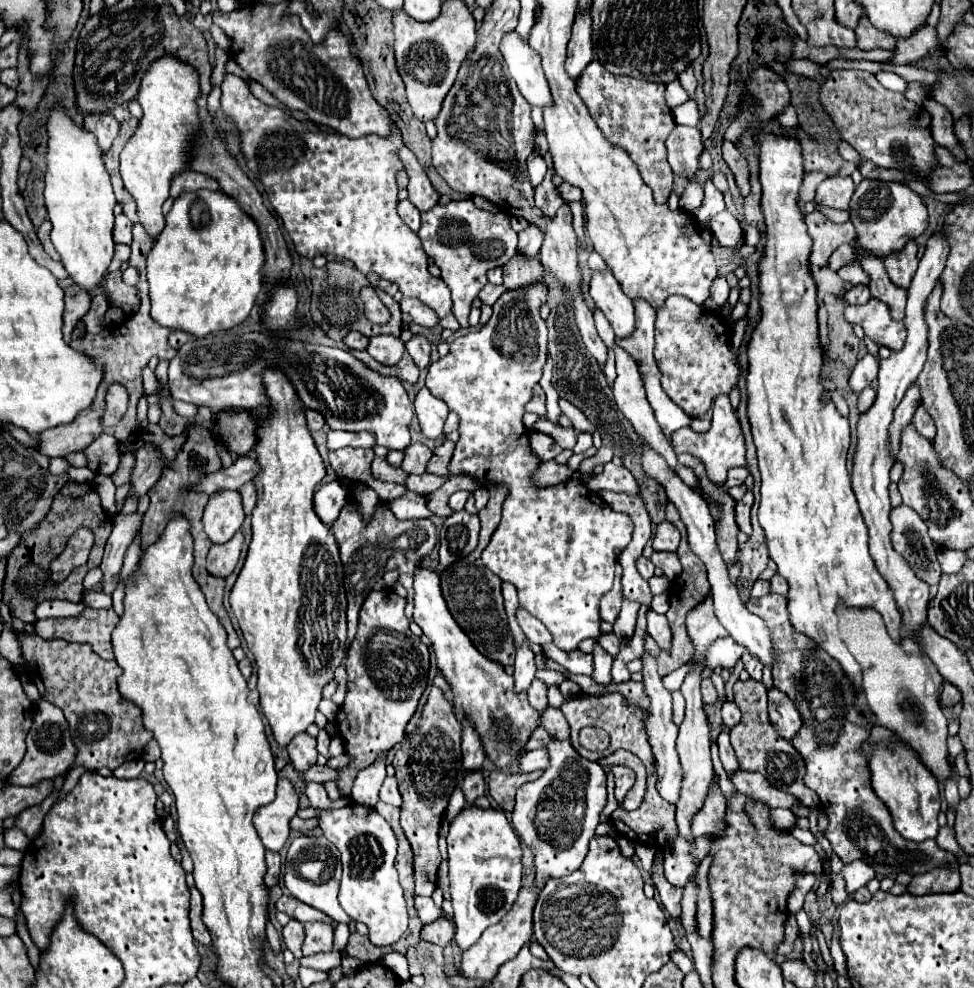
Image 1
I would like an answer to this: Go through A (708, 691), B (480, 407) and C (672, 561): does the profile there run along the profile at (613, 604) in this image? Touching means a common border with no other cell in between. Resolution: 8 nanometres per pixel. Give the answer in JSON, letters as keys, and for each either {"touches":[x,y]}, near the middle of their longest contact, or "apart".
{"A":"apart","B":{"touches":[606,591]},"C":"apart"}

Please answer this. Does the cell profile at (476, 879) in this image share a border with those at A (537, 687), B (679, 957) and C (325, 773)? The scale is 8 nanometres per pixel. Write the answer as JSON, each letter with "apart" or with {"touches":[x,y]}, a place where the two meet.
{"A":"apart","B":"apart","C":"apart"}

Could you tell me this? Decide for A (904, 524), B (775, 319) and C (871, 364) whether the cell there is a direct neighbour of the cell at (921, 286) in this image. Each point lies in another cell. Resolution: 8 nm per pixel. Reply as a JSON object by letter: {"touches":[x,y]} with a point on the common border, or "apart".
{"A":{"touches":[900,553]},"B":{"touches":[873,557]},"C":{"touches":[879,361]}}

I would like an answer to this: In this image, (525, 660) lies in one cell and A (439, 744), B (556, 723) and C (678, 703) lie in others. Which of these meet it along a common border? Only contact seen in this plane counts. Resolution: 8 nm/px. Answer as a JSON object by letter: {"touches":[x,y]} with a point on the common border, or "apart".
{"A":"apart","B":"apart","C":"apart"}

